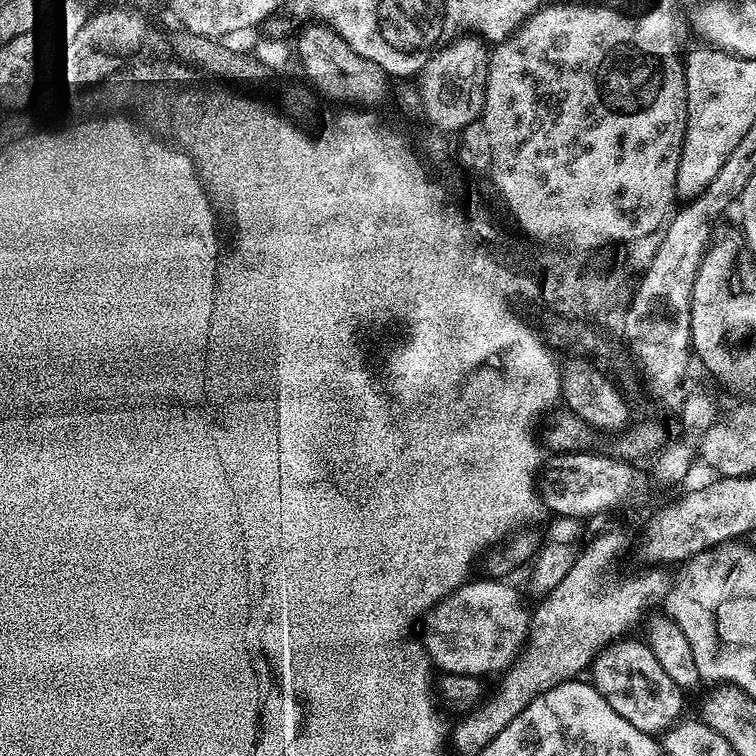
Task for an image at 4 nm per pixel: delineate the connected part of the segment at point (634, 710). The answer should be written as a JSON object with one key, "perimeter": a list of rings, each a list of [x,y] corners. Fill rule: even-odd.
{"perimeter":[[[621,638],[615,644],[603,648],[600,655],[592,661],[591,683],[596,685],[596,688],[602,694],[602,698],[606,698],[606,702],[610,702],[610,706],[614,706],[614,710],[618,710],[618,714],[622,714],[622,718],[626,718],[626,722],[630,722],[630,726],[649,734],[663,733],[681,719],[682,713],[680,711],[684,708],[685,693],[666,674],[666,671],[662,670],[661,663],[658,662],[658,659],[654,656],[654,651],[651,650],[651,646],[647,642],[643,639],[628,639]]]}

